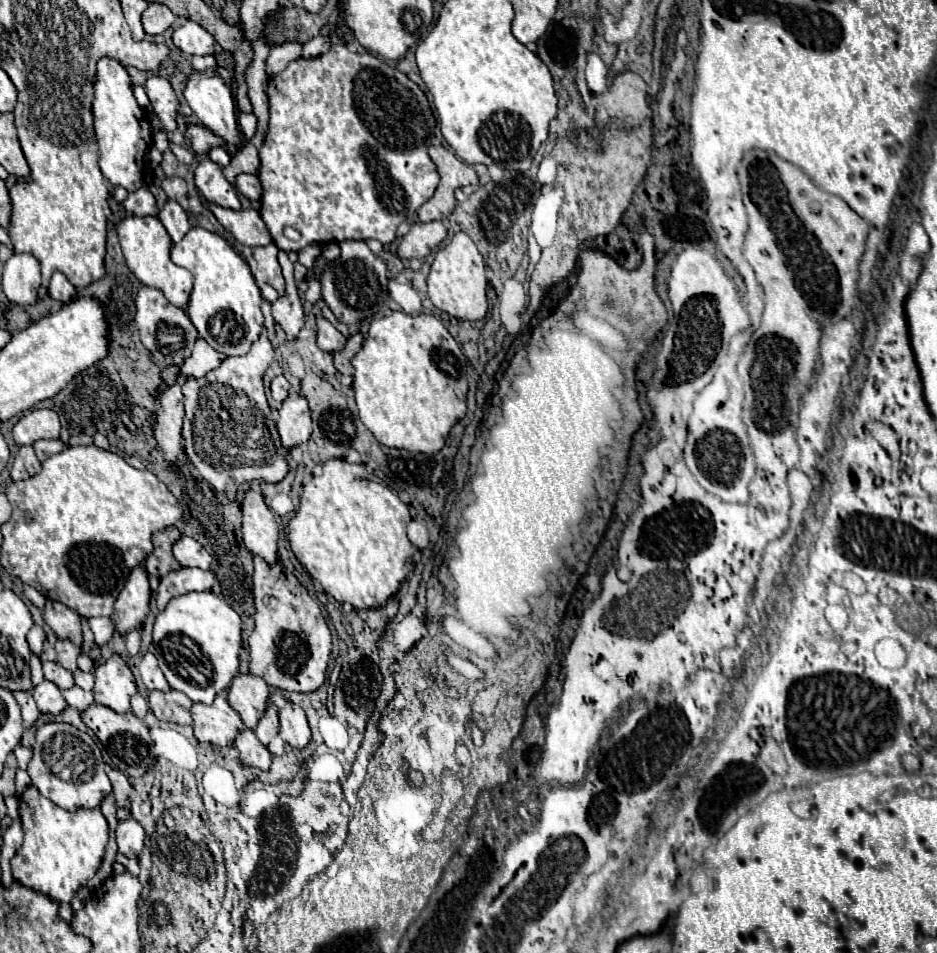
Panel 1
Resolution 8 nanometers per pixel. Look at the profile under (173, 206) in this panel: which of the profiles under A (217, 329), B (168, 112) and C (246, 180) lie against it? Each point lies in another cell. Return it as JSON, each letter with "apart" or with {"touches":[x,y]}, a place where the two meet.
{"A":{"touches":[184,235]},"B":"apart","C":"apart"}

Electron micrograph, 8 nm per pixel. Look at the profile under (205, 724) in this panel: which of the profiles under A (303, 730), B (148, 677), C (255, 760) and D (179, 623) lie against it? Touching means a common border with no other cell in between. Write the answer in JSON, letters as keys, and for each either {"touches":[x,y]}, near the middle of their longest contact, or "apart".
{"A":"apart","B":"apart","C":{"touches":[236,735]},"D":{"touches":[209,703]}}

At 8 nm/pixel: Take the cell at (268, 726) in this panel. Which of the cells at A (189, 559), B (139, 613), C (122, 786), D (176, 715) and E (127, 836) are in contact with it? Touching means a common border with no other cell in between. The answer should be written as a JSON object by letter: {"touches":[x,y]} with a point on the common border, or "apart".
{"A":"apart","B":"apart","C":"apart","D":"apart","E":"apart"}

